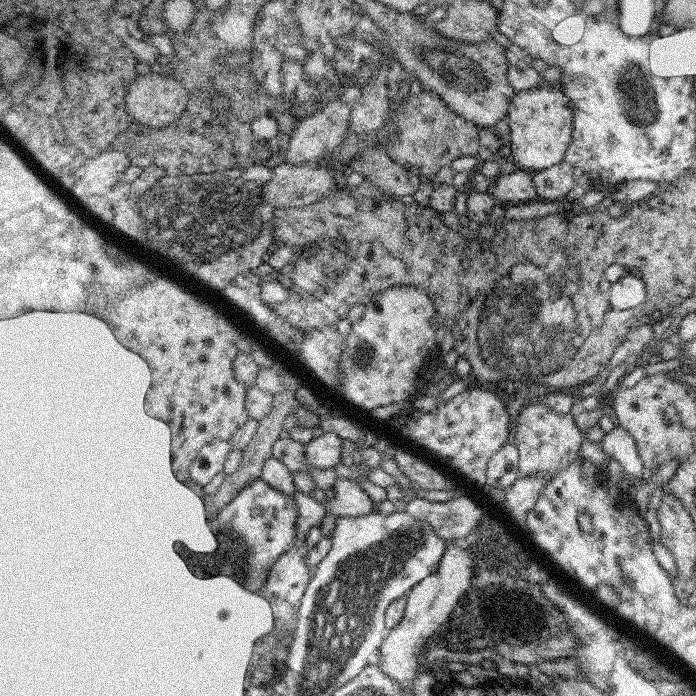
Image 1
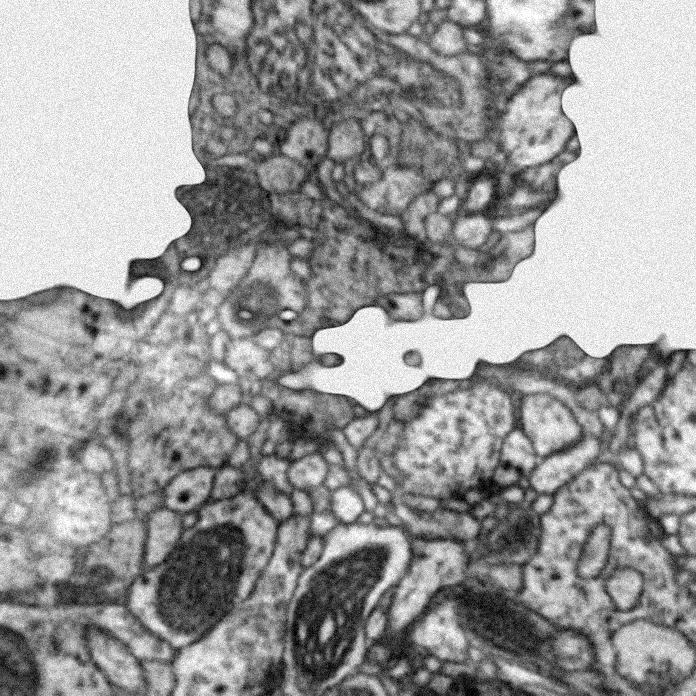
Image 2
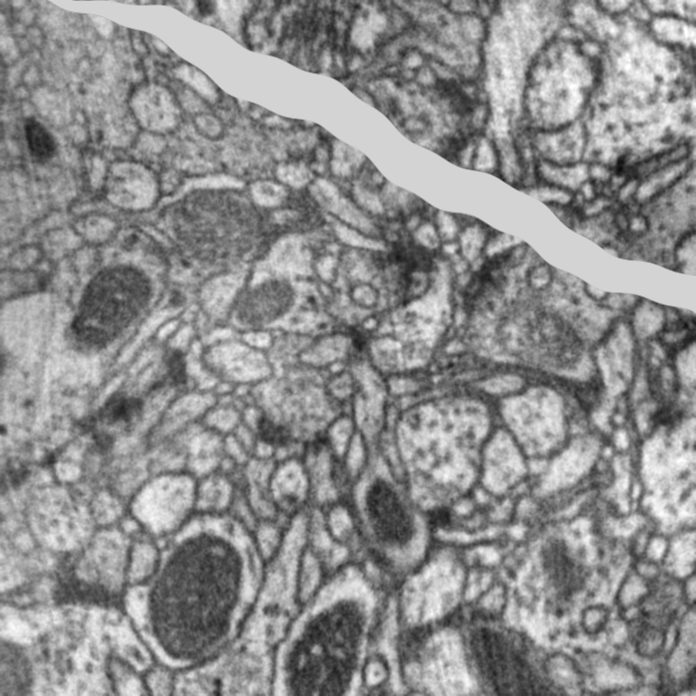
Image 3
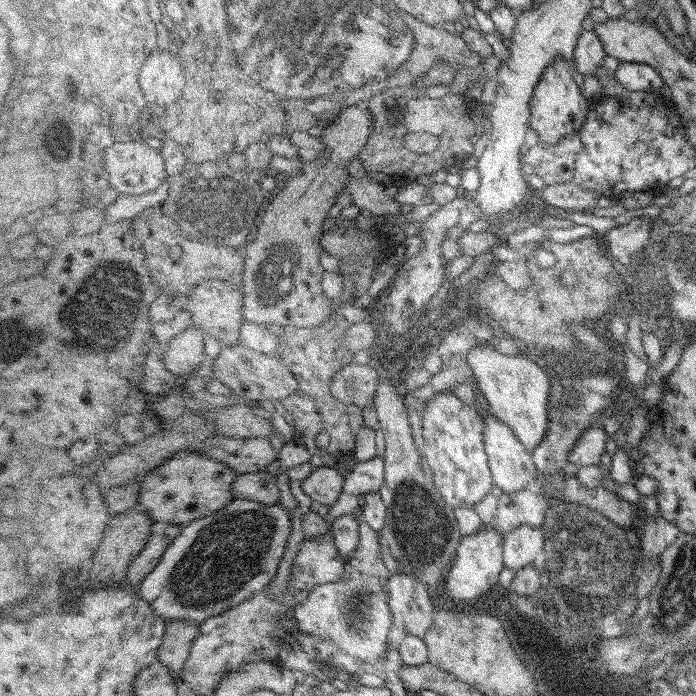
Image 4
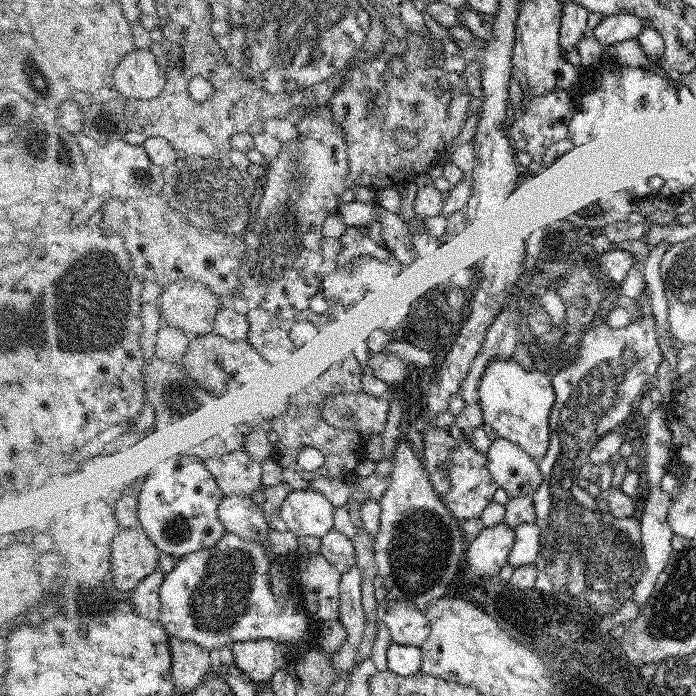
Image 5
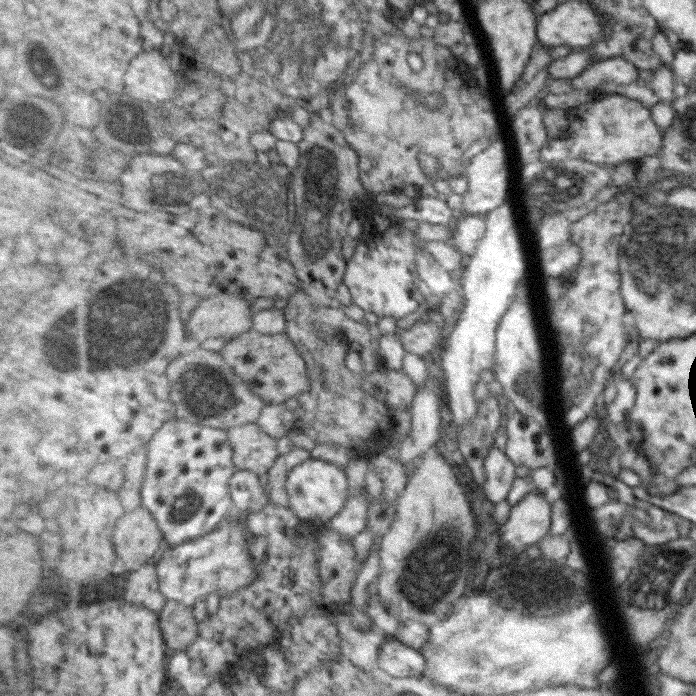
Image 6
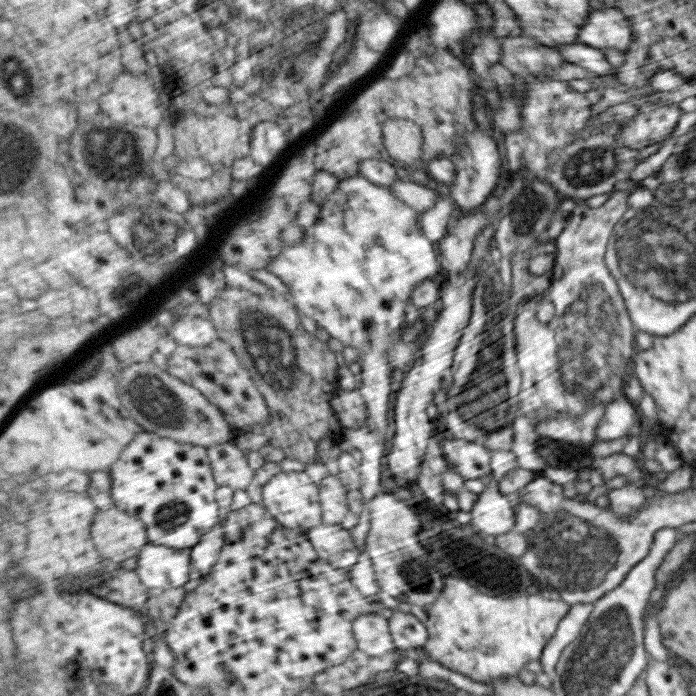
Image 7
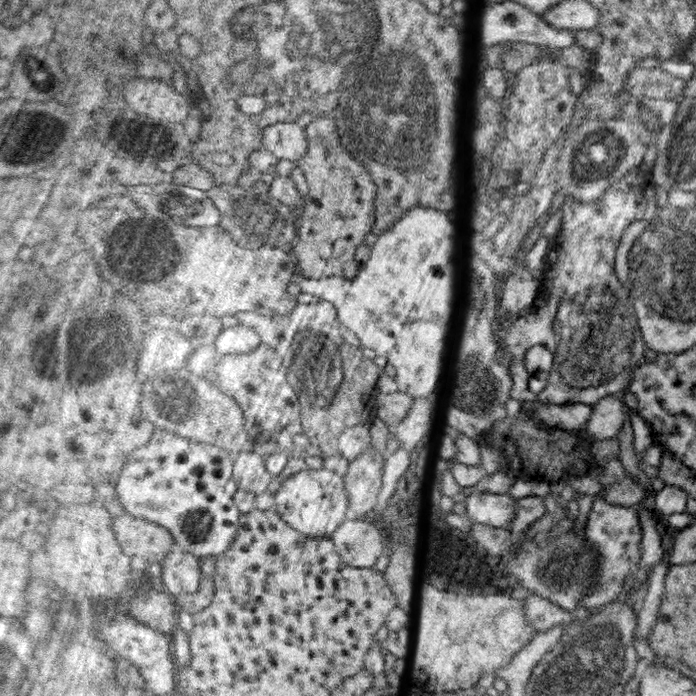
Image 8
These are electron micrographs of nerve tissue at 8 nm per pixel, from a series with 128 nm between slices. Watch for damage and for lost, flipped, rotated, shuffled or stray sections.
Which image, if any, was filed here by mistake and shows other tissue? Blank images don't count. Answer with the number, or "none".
none

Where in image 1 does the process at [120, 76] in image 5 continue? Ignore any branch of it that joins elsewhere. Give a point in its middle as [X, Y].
[159, 100]

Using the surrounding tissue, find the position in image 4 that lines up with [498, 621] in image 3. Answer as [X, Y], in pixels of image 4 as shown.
[532, 611]

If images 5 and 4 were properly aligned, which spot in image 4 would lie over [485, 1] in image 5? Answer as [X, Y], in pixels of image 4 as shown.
[510, 37]

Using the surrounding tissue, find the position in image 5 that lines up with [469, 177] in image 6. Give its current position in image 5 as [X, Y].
[459, 166]

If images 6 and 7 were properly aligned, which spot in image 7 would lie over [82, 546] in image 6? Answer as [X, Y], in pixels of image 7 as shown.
[58, 536]

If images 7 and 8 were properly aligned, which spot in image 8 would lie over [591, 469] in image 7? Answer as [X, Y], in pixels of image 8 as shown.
[577, 470]

